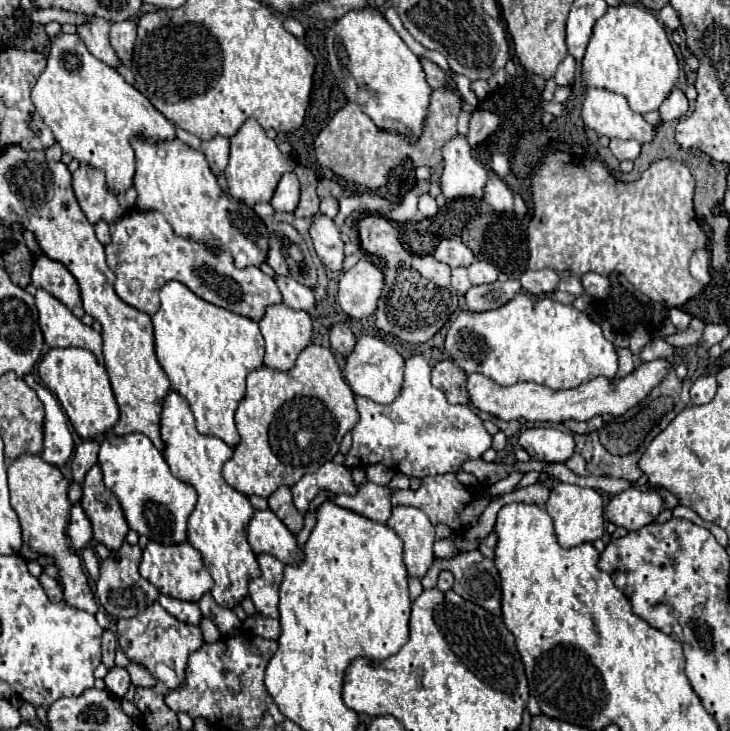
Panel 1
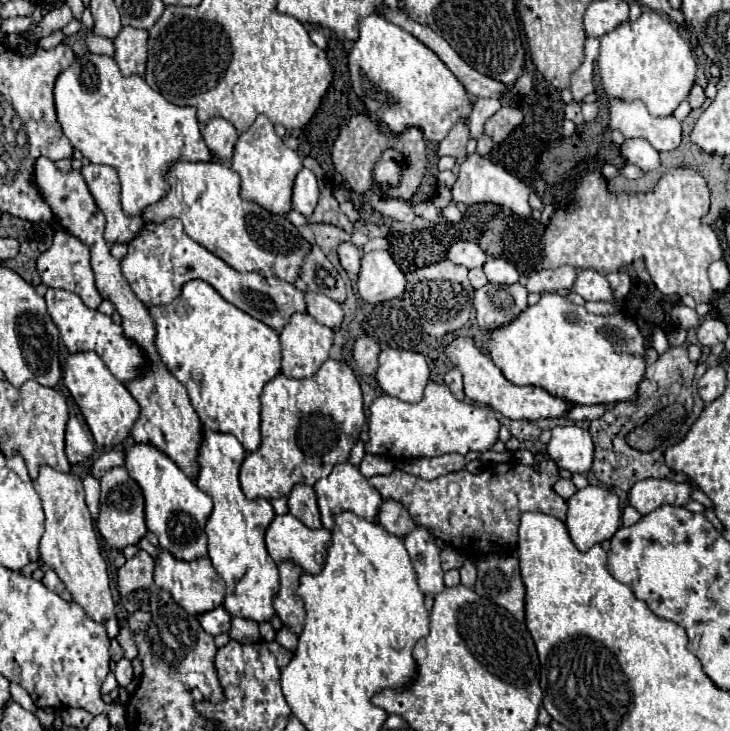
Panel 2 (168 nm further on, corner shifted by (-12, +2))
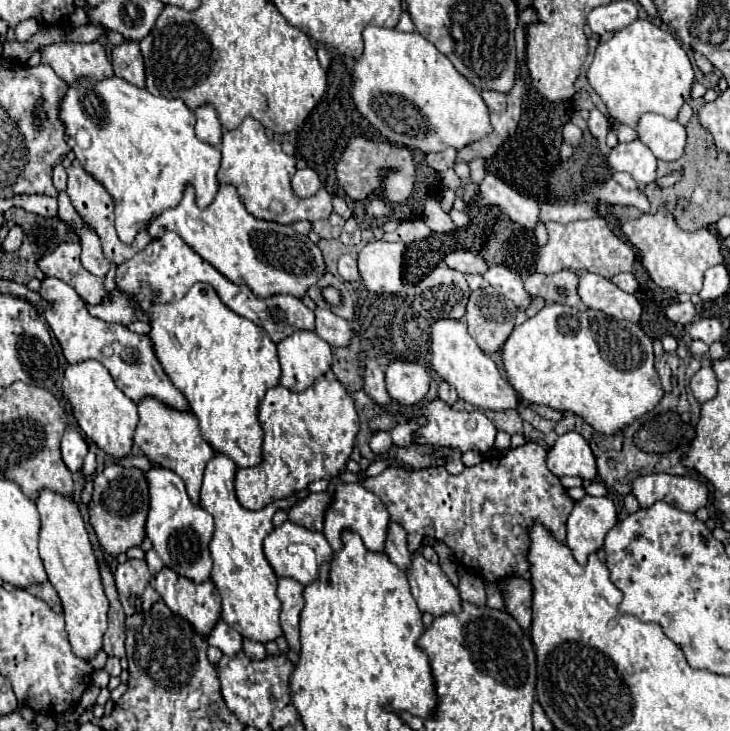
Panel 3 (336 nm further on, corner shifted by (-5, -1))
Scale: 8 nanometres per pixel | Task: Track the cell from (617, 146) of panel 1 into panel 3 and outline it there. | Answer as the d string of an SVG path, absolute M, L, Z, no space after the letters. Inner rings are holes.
M641 141L619 143L609 151L607 163L613 171L629 173L639 185L647 185L655 179L657 159Z

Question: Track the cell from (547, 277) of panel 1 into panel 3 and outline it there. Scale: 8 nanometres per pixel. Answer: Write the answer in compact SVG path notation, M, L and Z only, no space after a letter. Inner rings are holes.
M567 269L553 275L541 275L541 273L529 275L525 281L525 291L529 295L539 295L545 301L563 303L579 311L587 309L577 295L577 275Z

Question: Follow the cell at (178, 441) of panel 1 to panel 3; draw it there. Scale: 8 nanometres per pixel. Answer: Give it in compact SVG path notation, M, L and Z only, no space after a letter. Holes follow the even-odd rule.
M215 453L205 467L203 487L201 487L201 505L213 515L215 531L209 543L213 569L211 581L221 593L223 611L221 619L229 623L239 635L249 637L259 643L275 641L283 631L279 625L281 601L277 599L277 575L271 569L269 561L263 555L263 539L273 531L273 513L277 507L269 503L259 511L249 511L239 505L233 489L237 465L225 453Z

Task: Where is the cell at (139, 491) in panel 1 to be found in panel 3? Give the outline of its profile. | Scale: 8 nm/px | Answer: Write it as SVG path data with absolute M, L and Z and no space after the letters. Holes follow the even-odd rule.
M151 467L145 471L145 479L149 485L149 513L145 533L153 543L153 549L163 559L163 563L185 575L197 583L209 579L211 571L211 555L209 555L209 539L213 535L213 517L201 505L195 505L187 491L185 483L179 475L165 467Z

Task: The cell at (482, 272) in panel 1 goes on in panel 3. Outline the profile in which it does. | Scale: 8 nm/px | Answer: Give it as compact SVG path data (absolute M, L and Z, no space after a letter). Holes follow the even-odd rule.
M495 265L495 267L489 267L485 273L483 273L483 279L497 291L501 293L503 297L511 299L517 307L527 307L531 297L529 293L523 289L523 281L517 273L509 271L507 267L503 265Z

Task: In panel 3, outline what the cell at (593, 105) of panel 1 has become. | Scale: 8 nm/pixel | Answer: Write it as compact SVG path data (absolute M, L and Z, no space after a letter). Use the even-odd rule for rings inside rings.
M645 113L639 117L635 131L639 135L639 141L645 143L657 159L675 161L683 155L687 133L685 127L677 121L665 119L663 115Z

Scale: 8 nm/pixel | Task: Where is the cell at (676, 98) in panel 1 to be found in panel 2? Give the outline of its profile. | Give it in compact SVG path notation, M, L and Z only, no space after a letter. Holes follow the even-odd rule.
M694 84L692 92L690 92L690 96L688 96L690 106L692 106L692 108L700 108L700 106L704 104L704 100L706 100L706 96L704 96L704 88L702 88L700 84Z

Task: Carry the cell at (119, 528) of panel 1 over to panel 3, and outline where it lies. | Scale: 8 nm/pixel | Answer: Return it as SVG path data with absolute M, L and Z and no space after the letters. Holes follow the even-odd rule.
M117 465L105 467L93 479L93 499L89 503L89 521L105 553L117 557L129 547L139 547L145 539L145 517L149 511L149 489L141 469L123 469Z

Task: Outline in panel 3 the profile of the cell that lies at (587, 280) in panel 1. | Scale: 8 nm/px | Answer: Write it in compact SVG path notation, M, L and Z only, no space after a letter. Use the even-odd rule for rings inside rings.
M619 273L619 275L611 277L611 281L613 281L619 289L623 289L625 293L633 293L633 291L637 289L637 281L635 281L635 277L633 277L631 273Z

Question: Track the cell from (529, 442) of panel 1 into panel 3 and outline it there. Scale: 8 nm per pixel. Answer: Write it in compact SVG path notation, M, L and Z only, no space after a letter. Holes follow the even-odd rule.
M575 431L557 437L555 445L547 451L547 467L557 477L571 475L589 481L597 475L591 447Z

